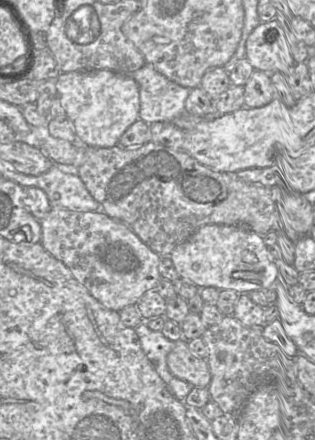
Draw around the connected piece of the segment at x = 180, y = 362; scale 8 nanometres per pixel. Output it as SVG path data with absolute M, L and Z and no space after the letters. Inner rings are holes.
M185 339L177 340L167 356L167 366L177 378L196 388L208 387L211 373L206 359L194 355Z

